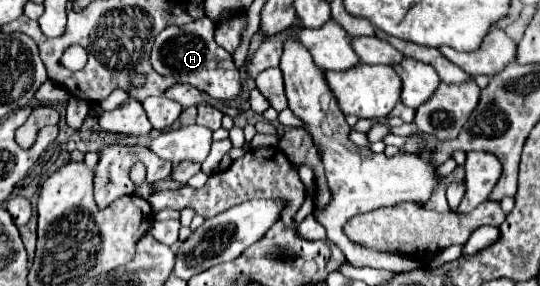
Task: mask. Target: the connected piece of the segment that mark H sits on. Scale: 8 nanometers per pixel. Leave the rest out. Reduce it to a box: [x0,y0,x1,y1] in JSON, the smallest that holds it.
[150,18,240,100]

